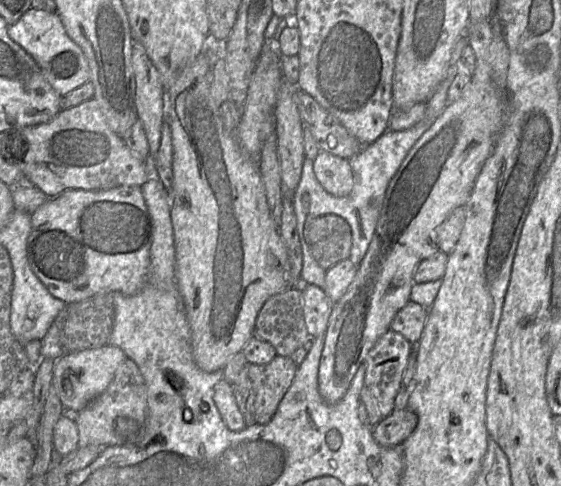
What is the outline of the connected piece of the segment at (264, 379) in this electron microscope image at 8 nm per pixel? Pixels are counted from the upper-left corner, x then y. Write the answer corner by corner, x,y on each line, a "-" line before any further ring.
275,356
265,365
249,365
248,375
255,393
255,421
267,424
291,386
298,365
290,357

